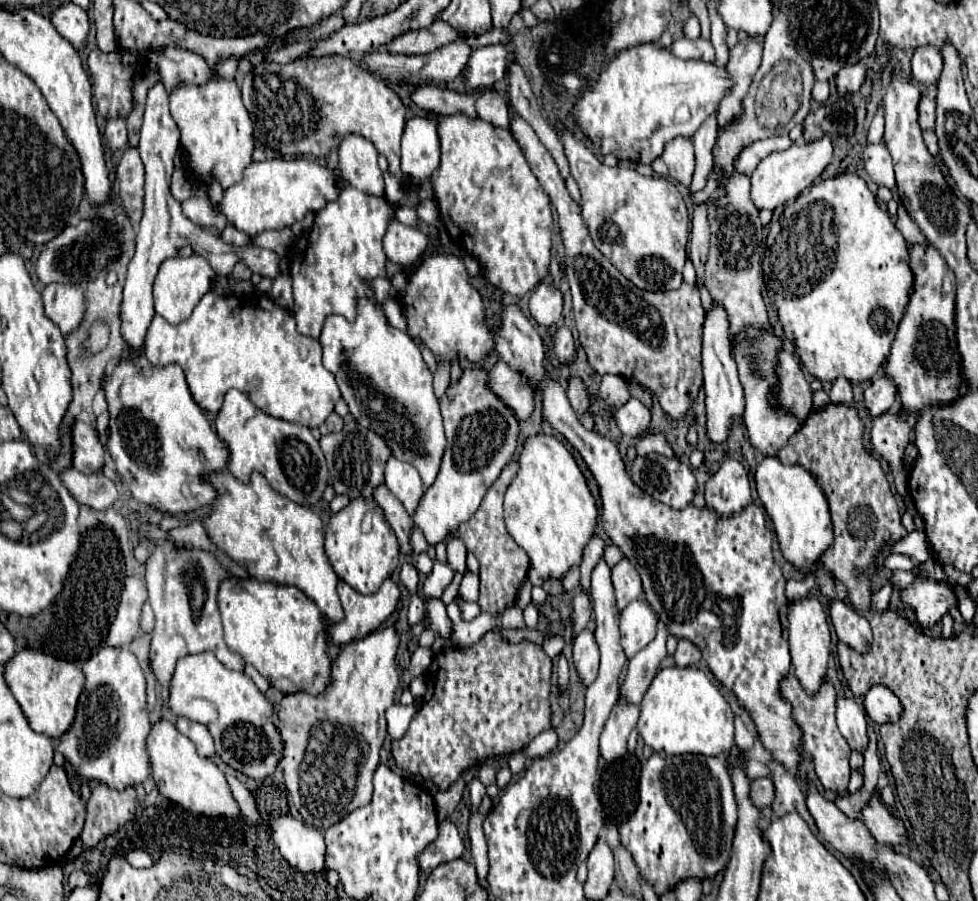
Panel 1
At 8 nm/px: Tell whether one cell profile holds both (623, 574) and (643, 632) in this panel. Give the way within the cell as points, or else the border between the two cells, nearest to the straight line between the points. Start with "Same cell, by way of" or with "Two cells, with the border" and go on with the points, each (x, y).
Two cells, with the border (620, 611), (623, 611), (631, 602), (637, 600), (645, 600)

